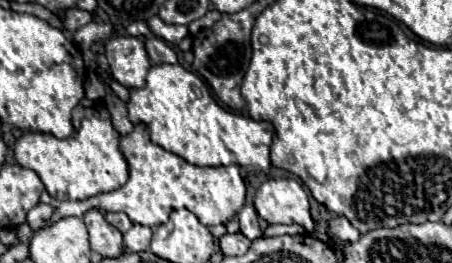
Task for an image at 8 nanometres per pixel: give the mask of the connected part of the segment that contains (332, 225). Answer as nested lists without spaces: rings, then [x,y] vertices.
[[[337,216],[337,218],[329,220],[329,230],[331,230],[331,236],[335,240],[341,240],[341,242],[355,242],[361,236],[359,230],[355,230],[351,226],[351,222],[347,218],[343,218],[343,216]]]

